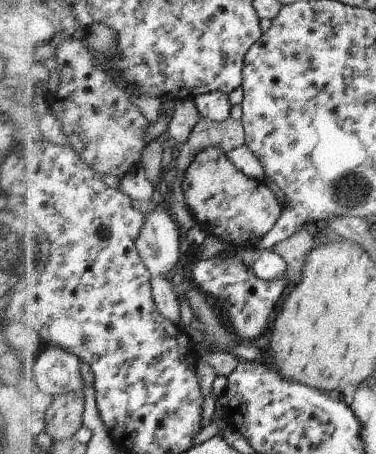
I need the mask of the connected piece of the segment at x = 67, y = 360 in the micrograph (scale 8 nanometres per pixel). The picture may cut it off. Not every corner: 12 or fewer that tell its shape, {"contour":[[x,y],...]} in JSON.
{"contour":[[47,345],[34,357],[34,382],[54,397],[85,393],[75,353]]}

